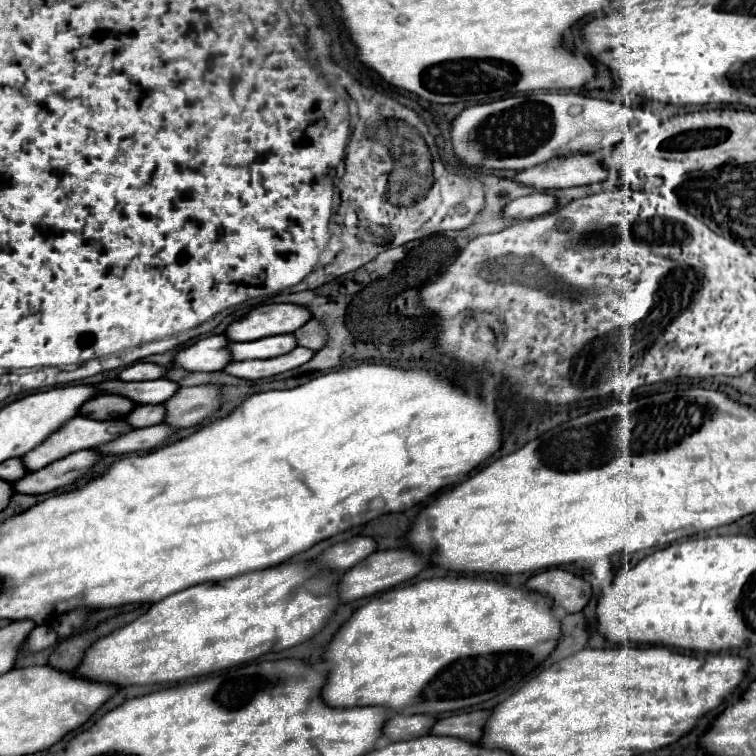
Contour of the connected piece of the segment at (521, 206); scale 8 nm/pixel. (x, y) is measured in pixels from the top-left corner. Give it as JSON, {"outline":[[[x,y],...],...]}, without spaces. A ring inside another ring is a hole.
{"outline":[[[534,191],[526,197],[514,199],[504,207],[504,217],[506,219],[530,219],[530,217],[538,217],[544,213],[550,213],[556,205],[556,199],[548,193],[542,191]]]}

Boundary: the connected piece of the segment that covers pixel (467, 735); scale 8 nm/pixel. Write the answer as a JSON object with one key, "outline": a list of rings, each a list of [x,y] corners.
{"outline":[[[470,711],[460,715],[442,717],[432,725],[430,735],[446,735],[446,737],[460,737],[466,741],[476,743],[482,737],[482,725],[488,717],[488,711]]]}

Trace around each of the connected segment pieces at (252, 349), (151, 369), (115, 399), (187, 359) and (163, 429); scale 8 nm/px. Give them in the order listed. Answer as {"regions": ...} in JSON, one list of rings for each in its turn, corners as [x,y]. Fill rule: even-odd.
{"regions":[[[[290,333],[264,337],[248,343],[232,343],[228,351],[232,351],[232,361],[244,361],[244,359],[270,359],[284,355],[296,347],[296,339]]],[[[134,363],[120,371],[122,381],[148,381],[148,379],[160,379],[164,375],[164,369],[154,363]]],[[[96,395],[92,399],[88,399],[78,415],[82,417],[90,417],[90,419],[98,419],[98,421],[106,421],[106,419],[116,419],[116,417],[124,417],[128,415],[128,411],[132,411],[136,405],[120,395]]],[[[224,335],[204,337],[174,355],[174,365],[186,371],[220,371],[230,363]]],[[[164,423],[152,425],[146,429],[132,429],[128,435],[120,435],[120,439],[114,439],[112,443],[104,443],[104,447],[94,447],[100,455],[124,455],[124,453],[136,453],[136,451],[150,451],[158,447],[162,441],[166,441],[174,433],[172,427],[166,427]]]]}

